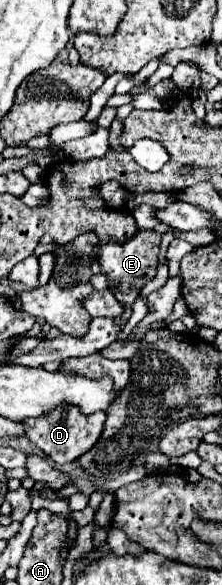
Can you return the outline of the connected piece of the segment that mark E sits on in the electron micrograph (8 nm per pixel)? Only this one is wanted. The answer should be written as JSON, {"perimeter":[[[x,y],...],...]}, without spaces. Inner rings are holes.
{"perimeter":[[[139,231],[131,241],[127,243],[107,243],[101,247],[101,255],[99,255],[99,267],[101,271],[109,277],[107,279],[107,287],[113,291],[115,299],[125,307],[131,309],[139,291],[143,289],[143,285],[155,277],[157,273],[157,257],[159,257],[159,243],[161,243],[161,235],[151,233],[151,231]]]}

